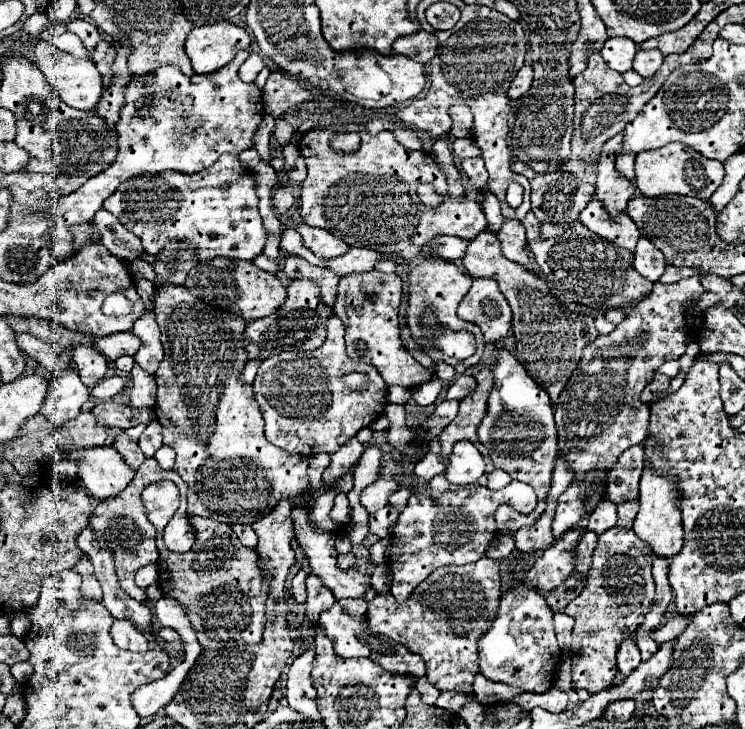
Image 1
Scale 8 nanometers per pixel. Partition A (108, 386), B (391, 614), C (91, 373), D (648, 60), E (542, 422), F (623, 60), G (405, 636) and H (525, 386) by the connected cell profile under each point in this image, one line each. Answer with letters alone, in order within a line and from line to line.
A
B G
C
D
E H
F

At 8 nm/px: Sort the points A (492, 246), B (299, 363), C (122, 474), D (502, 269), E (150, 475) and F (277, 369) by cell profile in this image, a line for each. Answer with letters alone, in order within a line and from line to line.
A D
B F
C
E

